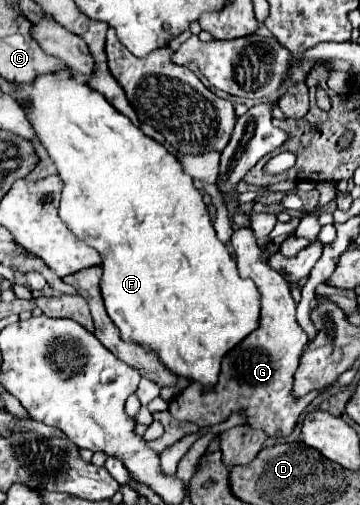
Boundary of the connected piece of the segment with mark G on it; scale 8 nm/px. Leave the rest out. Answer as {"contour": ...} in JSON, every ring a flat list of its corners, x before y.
{"contour":[[236,229,232,235,232,247,238,255,240,275,254,279,262,293,260,327,224,357,220,381,216,387,202,389,200,383,188,385,182,395,168,403,168,411,174,419,192,421,200,427,218,425,232,413,244,413,246,425,262,429,268,437,288,437,294,431,298,417,319,395,319,391,312,391,302,397,292,395,294,373,300,365,302,349,306,347,308,337,296,323,296,305,290,295,290,285,278,271,268,267,266,259,262,259,264,249,256,245,252,229]]}

